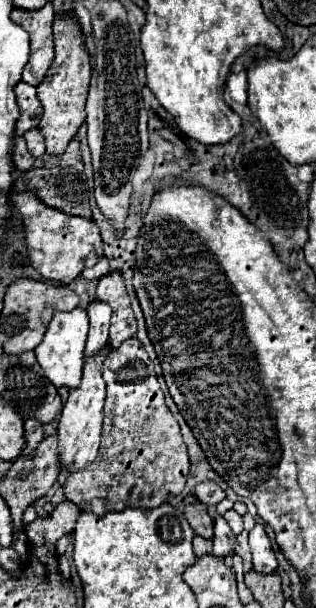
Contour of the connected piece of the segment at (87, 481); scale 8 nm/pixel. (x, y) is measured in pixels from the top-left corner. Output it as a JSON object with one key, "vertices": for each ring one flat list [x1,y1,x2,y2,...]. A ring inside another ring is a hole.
{"vertices":[[132,337,106,355,102,375,106,381,106,411,104,411,100,453,96,463,92,463,86,471,68,475,68,481,64,485,64,495,68,501,76,503,80,511,92,511,94,515,104,515,108,511,124,511,128,507,136,509,160,507,170,497,176,497,184,491,190,461,186,445,180,435,180,427,164,403,164,393,158,385,154,365,146,355,146,351,142,349,142,343,136,337]]}

